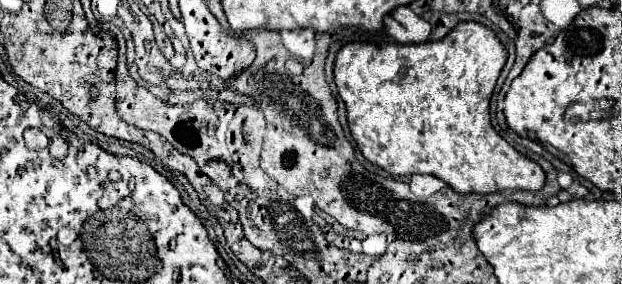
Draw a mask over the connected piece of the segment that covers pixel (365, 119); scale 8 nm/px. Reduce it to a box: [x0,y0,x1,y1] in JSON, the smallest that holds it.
[333,20,545,194]

